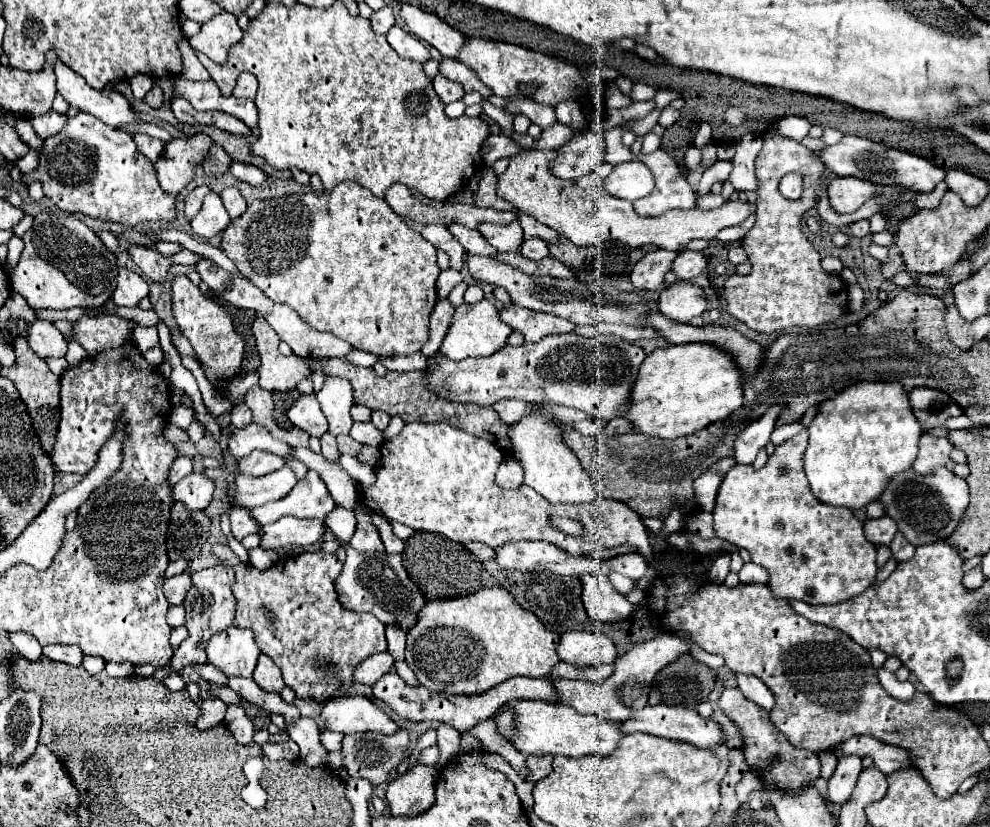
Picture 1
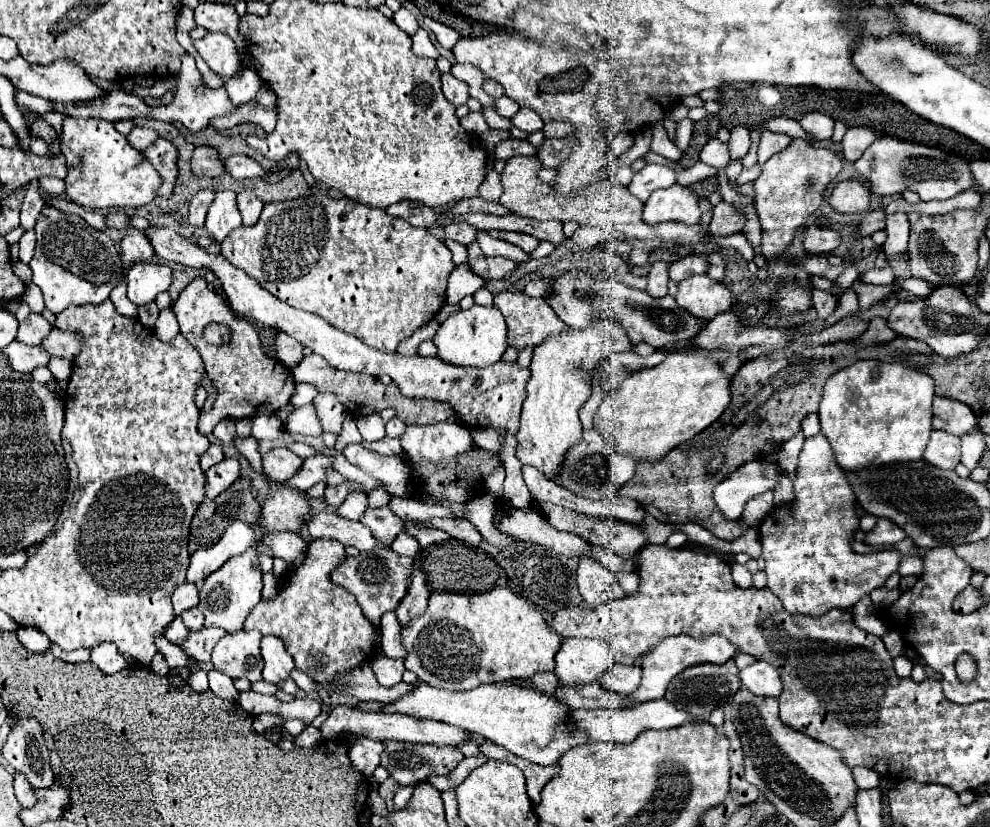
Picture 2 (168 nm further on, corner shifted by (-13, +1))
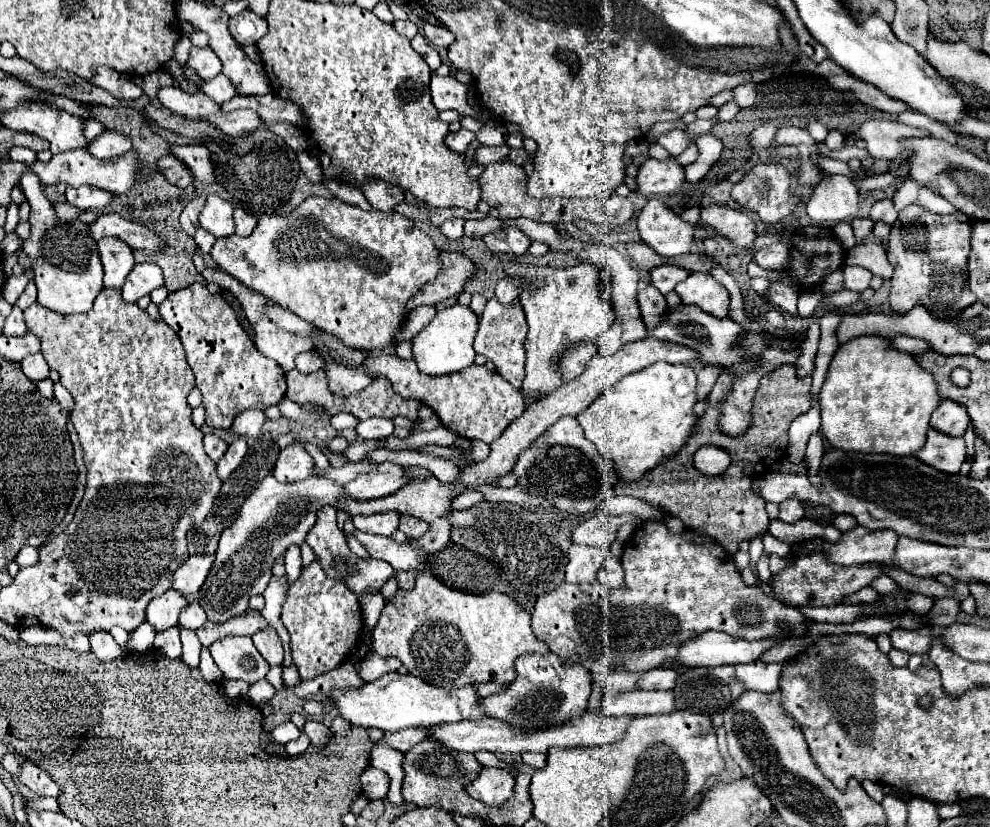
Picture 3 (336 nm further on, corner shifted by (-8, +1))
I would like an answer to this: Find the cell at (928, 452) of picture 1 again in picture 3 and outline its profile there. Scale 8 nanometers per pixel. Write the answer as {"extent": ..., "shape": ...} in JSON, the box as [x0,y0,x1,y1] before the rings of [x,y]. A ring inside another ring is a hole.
{"extent":[914,430,966,474],"shape":[[[928,430],[928,442],[922,450],[914,454],[924,464],[930,464],[932,468],[938,468],[940,472],[958,474],[960,466],[966,460],[966,448],[964,438],[946,436],[938,430]]]}

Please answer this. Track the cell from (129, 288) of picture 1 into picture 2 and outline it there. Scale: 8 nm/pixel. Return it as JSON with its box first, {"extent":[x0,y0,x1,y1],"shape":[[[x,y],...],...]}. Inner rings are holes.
{"extent":[127,262,171,306],"shape":[[[139,262],[133,264],[127,274],[127,298],[141,306],[151,300],[159,292],[165,292],[171,284],[171,268],[167,264],[151,264],[151,262]]]}

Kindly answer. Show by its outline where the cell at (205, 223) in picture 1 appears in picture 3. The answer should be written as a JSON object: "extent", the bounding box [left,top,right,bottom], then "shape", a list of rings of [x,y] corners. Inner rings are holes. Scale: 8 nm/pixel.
{"extent":[200,196,234,238],"shape":[[[208,196],[206,206],[200,212],[200,224],[204,230],[214,234],[216,238],[224,238],[234,234],[234,220],[232,220],[232,204],[220,196]]]}

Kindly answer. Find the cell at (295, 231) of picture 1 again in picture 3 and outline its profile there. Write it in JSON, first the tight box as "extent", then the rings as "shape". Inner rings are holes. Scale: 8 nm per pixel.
{"extent":[210,198,442,352],"shape":[[[306,198],[294,212],[286,214],[286,216],[274,216],[274,214],[262,214],[258,218],[258,224],[254,228],[254,232],[246,238],[242,236],[228,236],[228,238],[218,238],[210,250],[210,256],[214,258],[214,262],[220,266],[220,270],[224,270],[226,274],[234,276],[236,280],[240,280],[242,284],[246,284],[250,290],[270,298],[272,302],[280,304],[282,308],[288,308],[292,310],[296,316],[312,322],[314,326],[322,328],[324,332],[340,338],[348,348],[358,348],[358,350],[368,350],[368,352],[374,352],[374,350],[384,350],[386,346],[394,344],[394,338],[396,338],[396,332],[400,330],[400,326],[404,324],[406,316],[408,316],[408,300],[420,292],[422,286],[426,286],[428,282],[434,280],[434,276],[438,276],[438,272],[442,270],[442,262],[440,262],[440,250],[436,248],[436,244],[420,230],[414,226],[412,220],[408,220],[406,216],[398,214],[398,212],[392,212],[392,214],[386,214],[386,212],[378,212],[378,210],[370,210],[370,212],[364,212],[360,210],[358,206],[352,206],[352,204],[346,204],[338,198]]]}

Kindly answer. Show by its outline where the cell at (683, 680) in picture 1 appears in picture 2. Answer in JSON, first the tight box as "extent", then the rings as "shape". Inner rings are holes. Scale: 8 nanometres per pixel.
{"extent":[665,660,741,720],"shape":[[[729,660],[723,666],[717,664],[699,664],[699,666],[691,666],[687,670],[683,670],[681,674],[677,674],[665,694],[665,700],[675,704],[675,708],[683,708],[685,712],[691,712],[691,716],[699,718],[699,720],[707,720],[709,714],[731,702],[735,692],[741,688],[741,680],[739,680],[739,670],[735,666],[733,660]]]}

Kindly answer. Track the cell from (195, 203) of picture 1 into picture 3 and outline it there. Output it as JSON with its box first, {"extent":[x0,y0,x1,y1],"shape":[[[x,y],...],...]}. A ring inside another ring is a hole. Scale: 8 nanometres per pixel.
{"extent":[180,196,206,236],"shape":[[[200,196],[200,198],[194,198],[192,202],[188,202],[180,214],[180,224],[182,224],[182,230],[190,236],[194,236],[194,232],[200,228],[200,222],[198,222],[198,214],[204,206],[206,198]]]}

